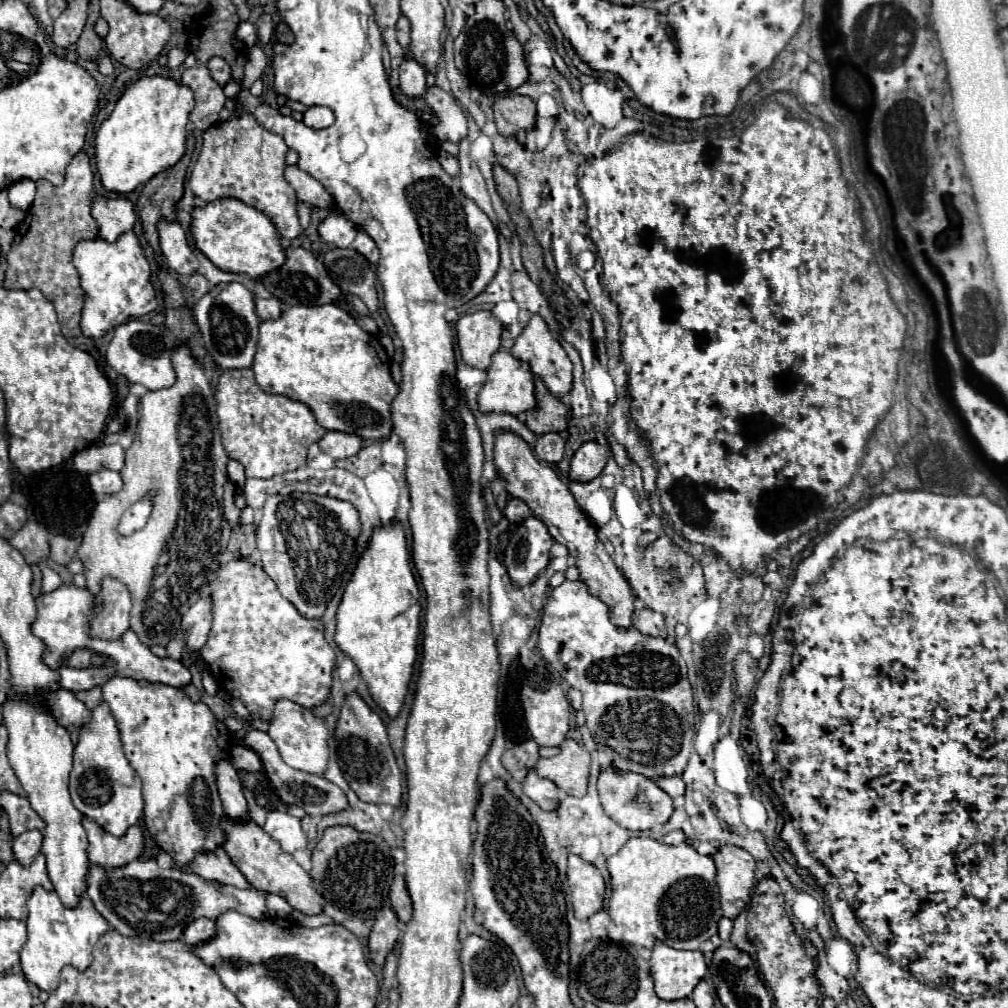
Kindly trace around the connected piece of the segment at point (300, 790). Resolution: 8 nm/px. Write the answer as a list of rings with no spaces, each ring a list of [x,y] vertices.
[[[249,730],[247,736],[245,736],[245,744],[249,748],[253,748],[263,766],[265,766],[265,772],[269,776],[269,780],[273,782],[273,786],[277,788],[277,794],[281,796],[281,800],[285,804],[299,804],[309,816],[327,816],[327,814],[337,814],[341,810],[349,810],[349,802],[345,798],[345,792],[335,786],[333,782],[329,782],[327,778],[323,776],[317,776],[317,774],[309,774],[309,772],[301,772],[301,770],[295,770],[291,766],[287,766],[275,746],[275,742],[269,738],[267,732],[261,732],[261,730]]]

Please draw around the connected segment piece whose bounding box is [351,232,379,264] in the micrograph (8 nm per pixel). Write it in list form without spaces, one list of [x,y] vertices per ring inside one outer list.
[[[359,232],[359,234],[357,234],[357,238],[353,240],[351,248],[353,248],[353,250],[357,250],[357,252],[361,252],[369,262],[377,264],[377,260],[379,260],[379,248],[377,248],[377,244],[373,242],[373,238],[371,238],[369,234]]]

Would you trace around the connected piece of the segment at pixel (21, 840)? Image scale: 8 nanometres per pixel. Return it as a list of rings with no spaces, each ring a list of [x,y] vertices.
[[[29,830],[29,832],[23,832],[21,836],[17,836],[13,840],[15,860],[21,862],[21,866],[29,866],[33,862],[33,858],[41,852],[41,842],[43,842],[43,834],[39,830]]]

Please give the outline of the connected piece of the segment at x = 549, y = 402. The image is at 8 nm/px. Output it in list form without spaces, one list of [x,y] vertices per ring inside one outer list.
[[[535,378],[537,406],[525,412],[525,424],[537,436],[547,432],[563,432],[567,428],[567,410],[561,400],[551,396],[541,378]]]

